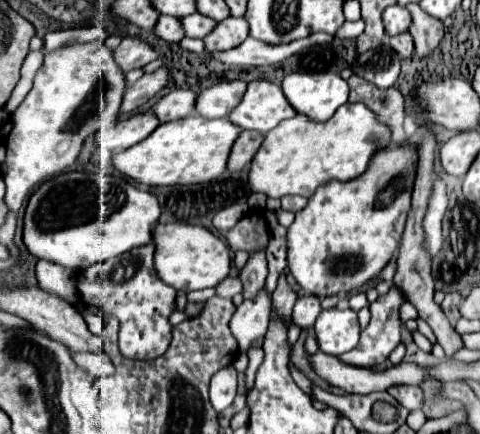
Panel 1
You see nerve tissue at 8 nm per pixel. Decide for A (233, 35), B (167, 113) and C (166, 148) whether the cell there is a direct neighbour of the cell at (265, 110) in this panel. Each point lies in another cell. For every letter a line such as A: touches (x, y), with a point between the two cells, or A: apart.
A: apart
B: apart
C: touches (234, 124)

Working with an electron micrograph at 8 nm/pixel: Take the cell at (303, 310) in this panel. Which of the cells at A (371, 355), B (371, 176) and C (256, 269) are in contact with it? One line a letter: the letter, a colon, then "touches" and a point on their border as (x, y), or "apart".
A: apart
B: touches (313, 294)
C: apart

